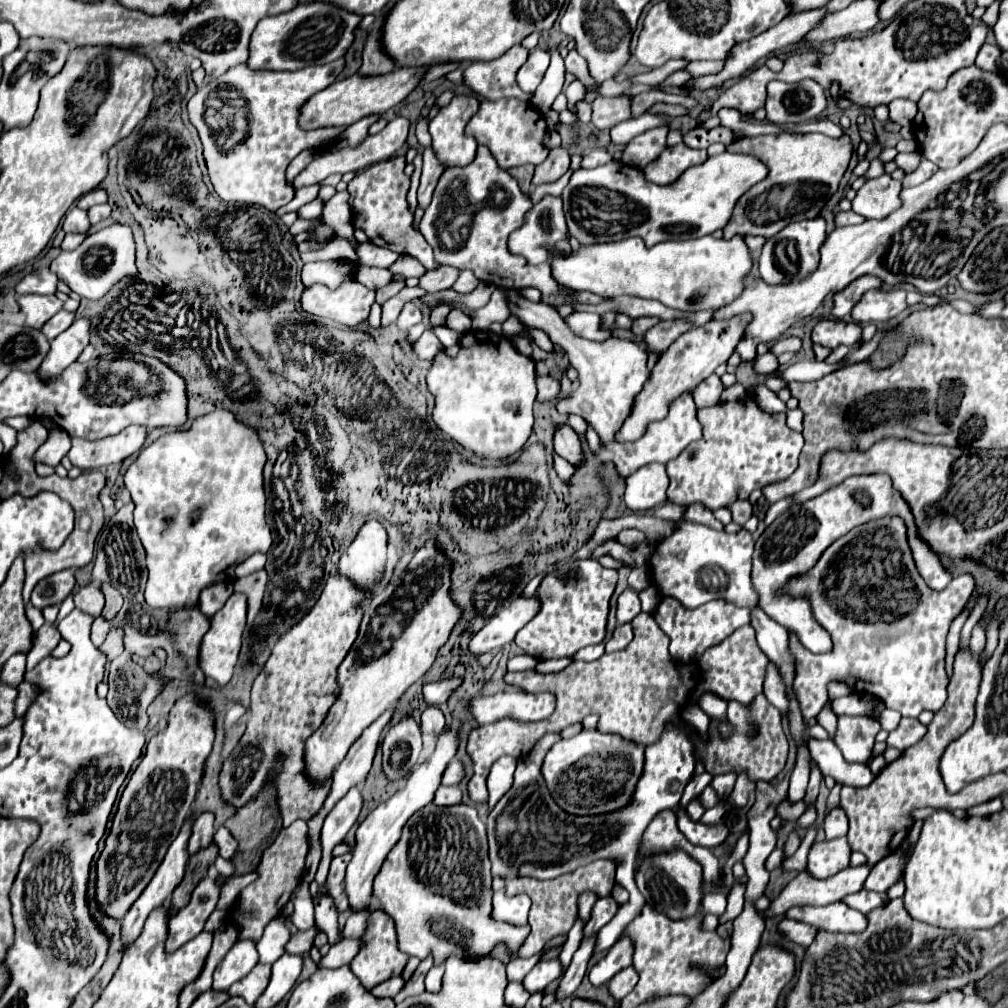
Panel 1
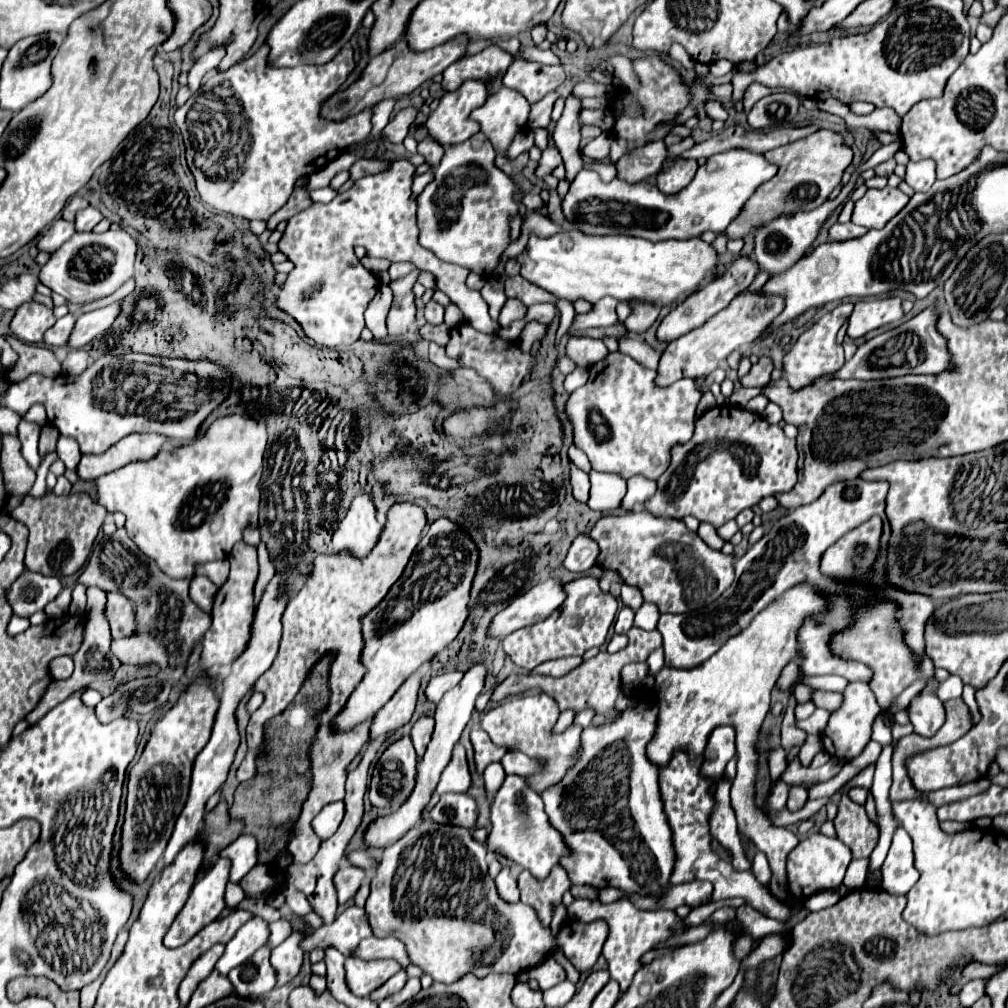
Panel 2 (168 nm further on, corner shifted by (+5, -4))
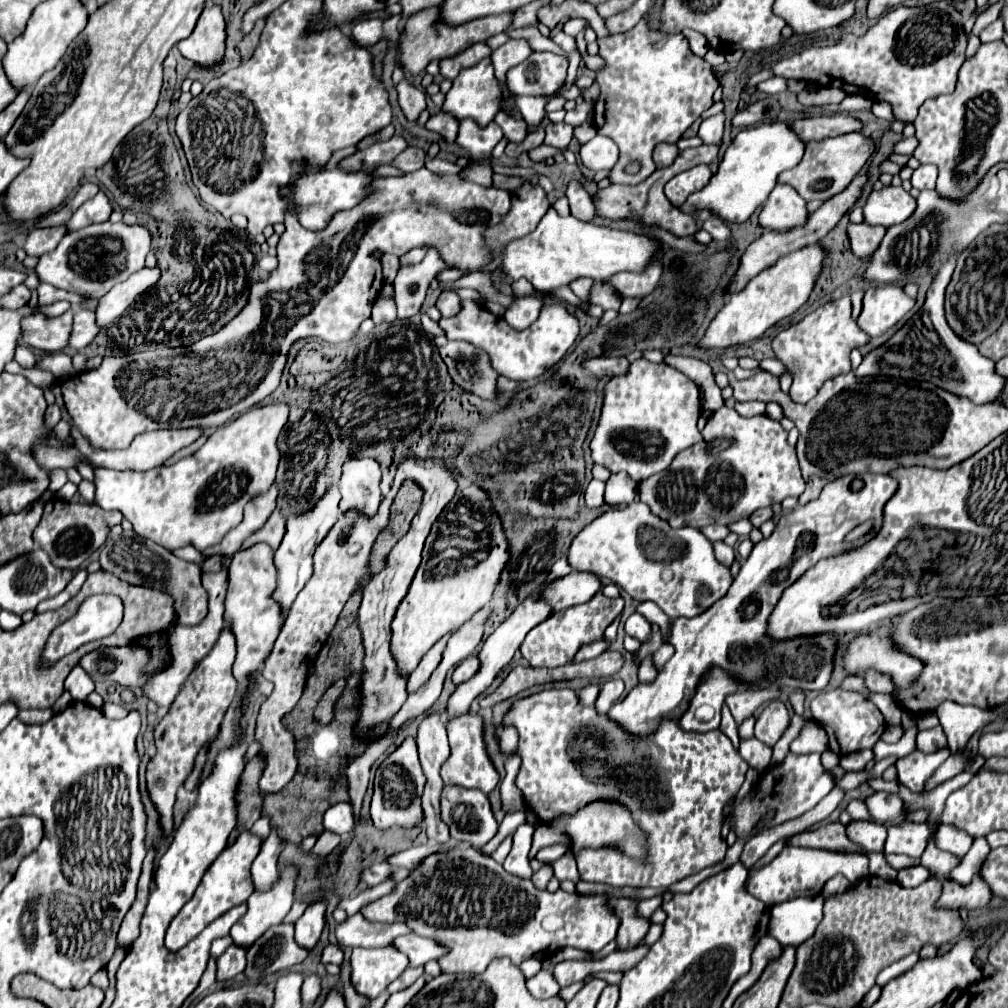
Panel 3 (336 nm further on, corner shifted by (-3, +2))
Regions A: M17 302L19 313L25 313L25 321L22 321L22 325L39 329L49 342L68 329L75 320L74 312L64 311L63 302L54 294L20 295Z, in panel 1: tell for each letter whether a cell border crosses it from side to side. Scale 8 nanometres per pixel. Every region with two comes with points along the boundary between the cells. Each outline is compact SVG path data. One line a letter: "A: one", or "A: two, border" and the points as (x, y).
A: two, border (62, 308), (57, 310), (41, 326), (40, 330)

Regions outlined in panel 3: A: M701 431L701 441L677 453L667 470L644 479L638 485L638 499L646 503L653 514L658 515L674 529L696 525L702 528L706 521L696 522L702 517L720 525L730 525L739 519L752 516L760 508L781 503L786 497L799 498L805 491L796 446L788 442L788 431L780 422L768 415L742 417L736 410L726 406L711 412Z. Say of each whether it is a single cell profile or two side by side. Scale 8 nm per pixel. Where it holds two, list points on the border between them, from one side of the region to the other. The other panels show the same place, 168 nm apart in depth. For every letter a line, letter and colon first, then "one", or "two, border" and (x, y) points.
A: one

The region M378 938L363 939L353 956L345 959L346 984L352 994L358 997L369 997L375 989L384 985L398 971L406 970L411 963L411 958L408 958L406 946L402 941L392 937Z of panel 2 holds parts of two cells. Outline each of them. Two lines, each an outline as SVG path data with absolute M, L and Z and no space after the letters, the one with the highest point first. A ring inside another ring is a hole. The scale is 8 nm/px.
M370 937L370 939L363 939L363 941L360 942L359 948L356 948L356 952L353 956L363 960L396 960L398 964L406 970L411 963L411 958L408 958L404 943L392 937L378 938L379 937Z
M351 956L345 959L345 980L353 995L369 997L402 969L396 960L363 960Z

